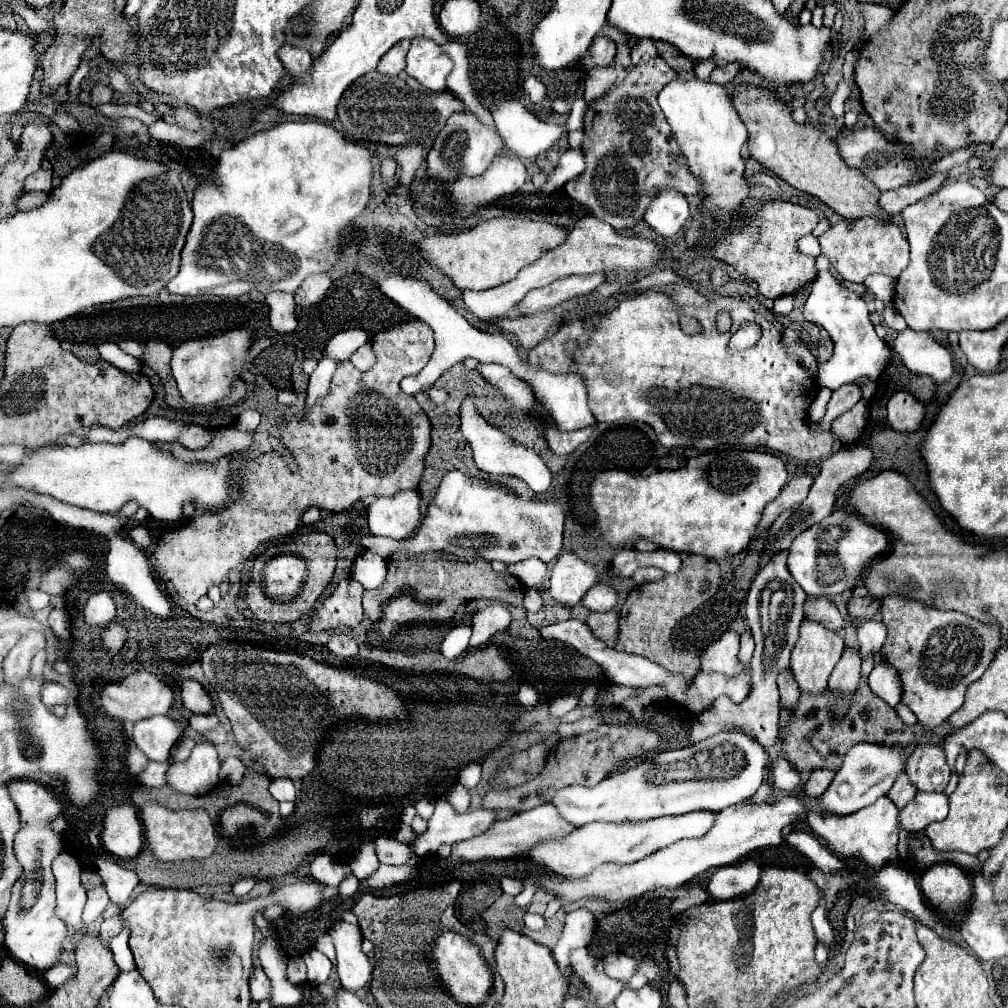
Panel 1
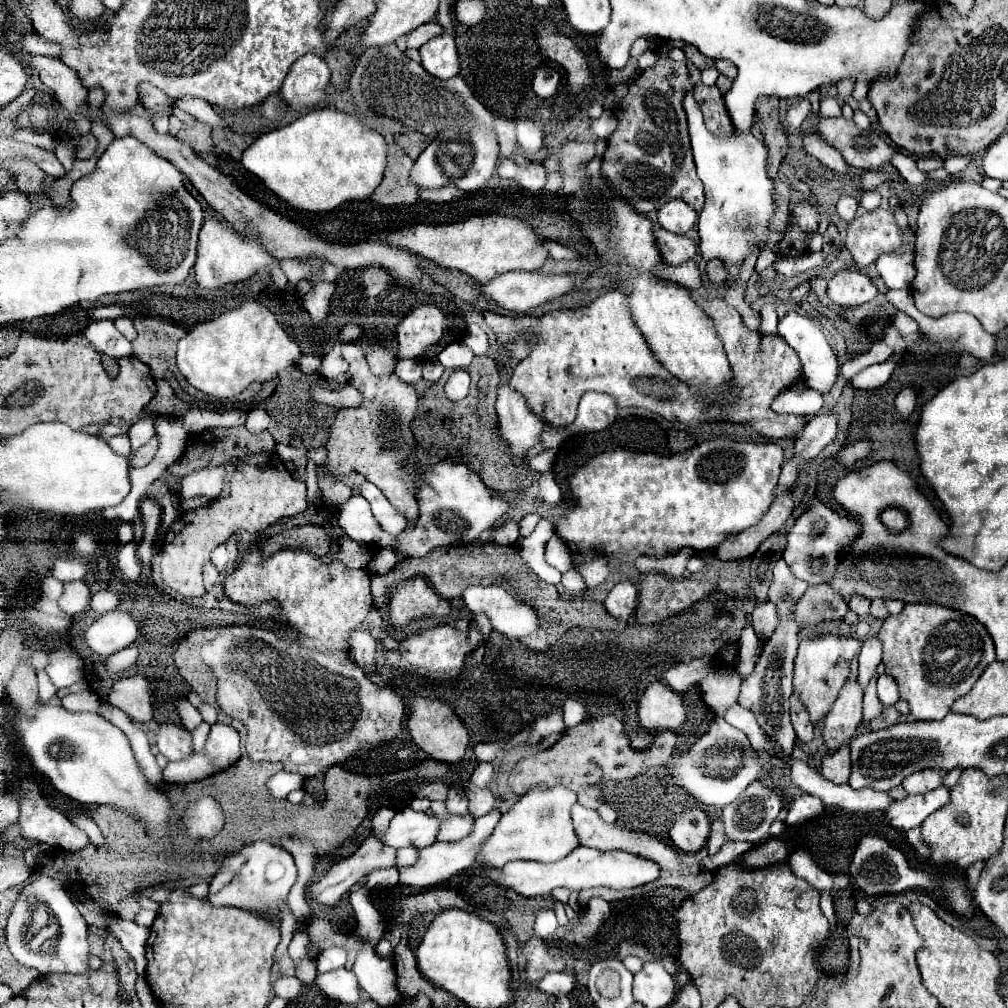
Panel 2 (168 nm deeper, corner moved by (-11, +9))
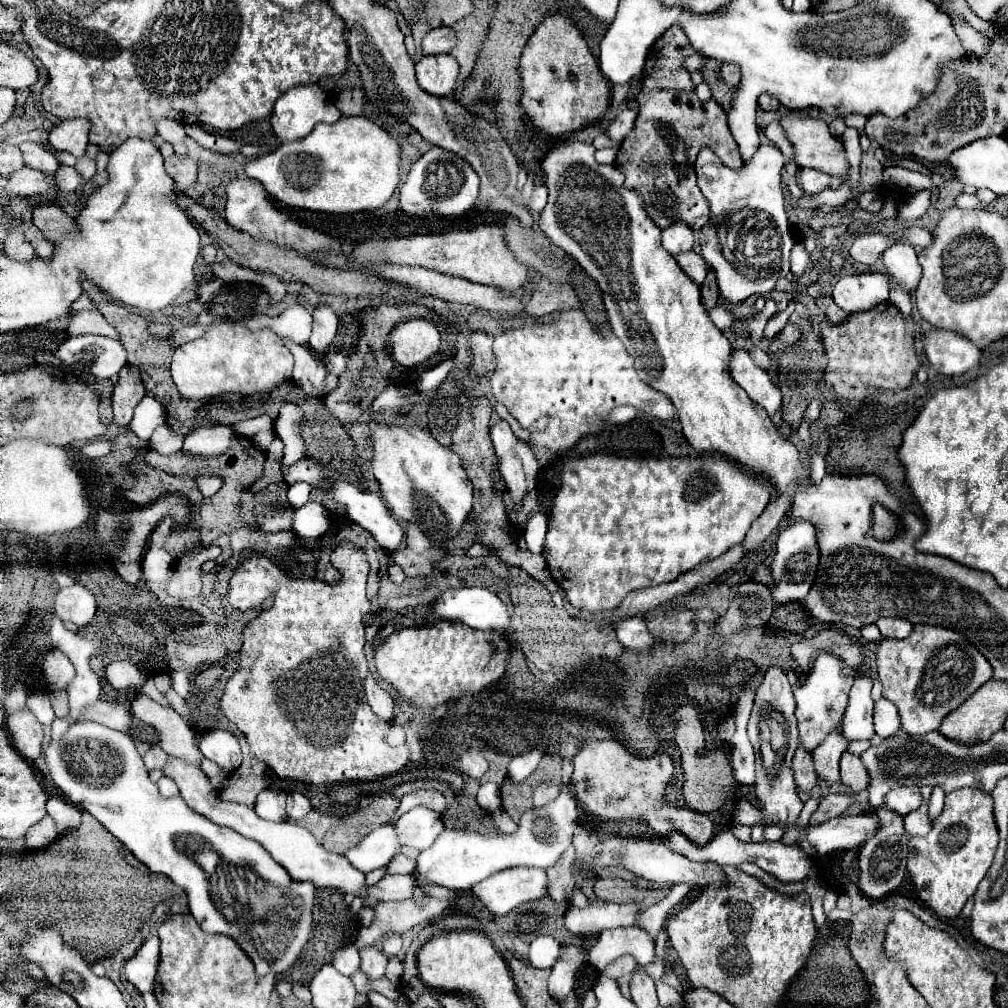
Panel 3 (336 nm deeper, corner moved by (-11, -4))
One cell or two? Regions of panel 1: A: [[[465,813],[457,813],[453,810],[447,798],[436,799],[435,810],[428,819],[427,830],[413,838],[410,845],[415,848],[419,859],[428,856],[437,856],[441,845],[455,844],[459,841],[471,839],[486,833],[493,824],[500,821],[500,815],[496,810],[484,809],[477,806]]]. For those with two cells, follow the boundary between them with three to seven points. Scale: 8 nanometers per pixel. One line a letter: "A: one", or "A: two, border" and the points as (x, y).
A: one

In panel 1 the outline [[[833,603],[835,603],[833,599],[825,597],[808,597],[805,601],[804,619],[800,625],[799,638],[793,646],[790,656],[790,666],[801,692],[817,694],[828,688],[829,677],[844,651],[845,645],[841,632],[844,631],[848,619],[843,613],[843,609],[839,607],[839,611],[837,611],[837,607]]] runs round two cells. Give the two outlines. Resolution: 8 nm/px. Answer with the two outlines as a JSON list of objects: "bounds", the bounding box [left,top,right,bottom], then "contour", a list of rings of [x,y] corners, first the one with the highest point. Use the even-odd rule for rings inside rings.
[{"bounds":[803,597,848,632],"contour":[[[808,597],[803,607],[804,618],[818,621],[824,627],[832,629],[835,632],[843,632],[848,623],[848,619],[845,613],[843,613],[843,609],[839,607],[839,611],[837,611],[837,607],[833,603],[835,601],[830,598]]]},{"bounds":[790,619,844,694],"contour":[[[803,619],[800,625],[799,638],[793,646],[790,656],[790,666],[801,692],[817,694],[828,688],[829,677],[844,651],[843,640],[841,633],[824,627],[818,621]]]}]

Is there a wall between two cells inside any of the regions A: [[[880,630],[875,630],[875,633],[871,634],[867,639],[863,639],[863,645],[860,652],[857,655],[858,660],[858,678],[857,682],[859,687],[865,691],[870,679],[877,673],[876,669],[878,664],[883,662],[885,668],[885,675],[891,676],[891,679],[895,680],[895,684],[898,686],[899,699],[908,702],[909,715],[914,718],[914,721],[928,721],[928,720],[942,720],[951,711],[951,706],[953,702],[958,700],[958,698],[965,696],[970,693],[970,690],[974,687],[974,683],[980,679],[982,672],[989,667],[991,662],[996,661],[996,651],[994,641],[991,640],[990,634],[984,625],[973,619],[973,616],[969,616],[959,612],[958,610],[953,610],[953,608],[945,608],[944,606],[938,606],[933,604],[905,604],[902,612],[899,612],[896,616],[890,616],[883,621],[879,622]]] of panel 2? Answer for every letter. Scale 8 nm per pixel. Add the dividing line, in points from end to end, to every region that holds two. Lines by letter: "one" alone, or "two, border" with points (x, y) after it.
A: two, border (876, 633), (881, 642), (881, 661)

